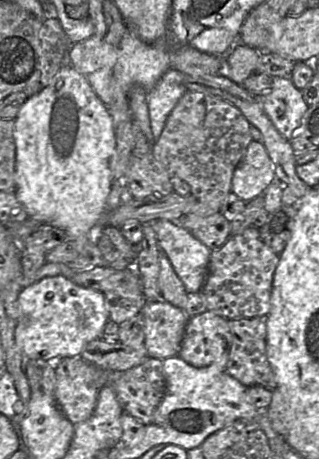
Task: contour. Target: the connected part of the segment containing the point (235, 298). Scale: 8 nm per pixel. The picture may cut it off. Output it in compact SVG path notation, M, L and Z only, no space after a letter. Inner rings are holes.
M249 227L231 236L219 249L211 252L208 271L201 293L207 311L228 320L267 316L271 309L271 293L279 255L261 239L259 228Z

